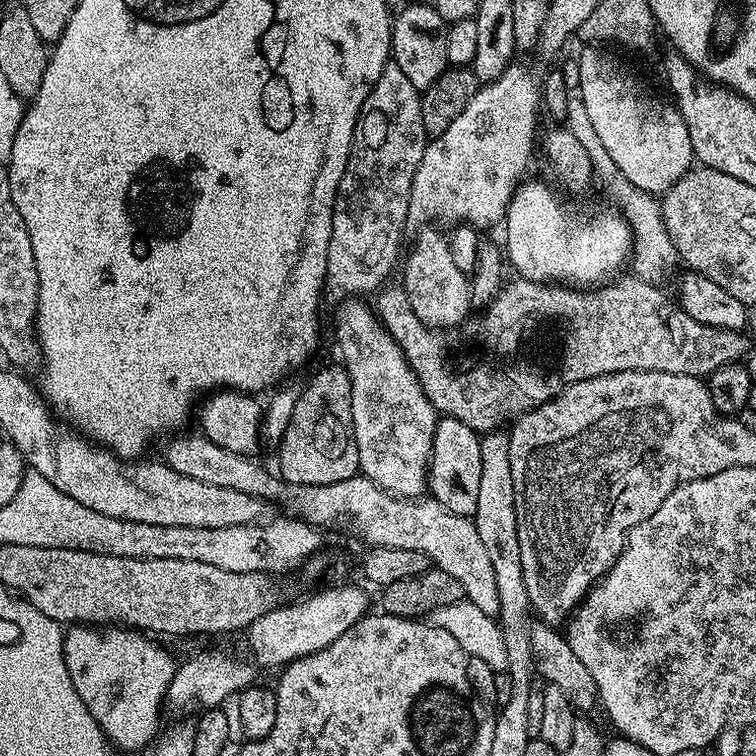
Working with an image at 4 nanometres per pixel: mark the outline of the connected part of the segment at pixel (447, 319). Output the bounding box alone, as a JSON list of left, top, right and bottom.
[402,226,472,328]

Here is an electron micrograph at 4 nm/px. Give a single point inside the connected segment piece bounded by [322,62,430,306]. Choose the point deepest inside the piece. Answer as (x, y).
(371, 205)

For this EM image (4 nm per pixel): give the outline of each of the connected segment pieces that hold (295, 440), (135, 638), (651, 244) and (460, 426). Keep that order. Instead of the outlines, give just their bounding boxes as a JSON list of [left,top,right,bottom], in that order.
[[278,363,360,486],[64,626,177,752],[566,90,678,285],[428,418,482,516]]

